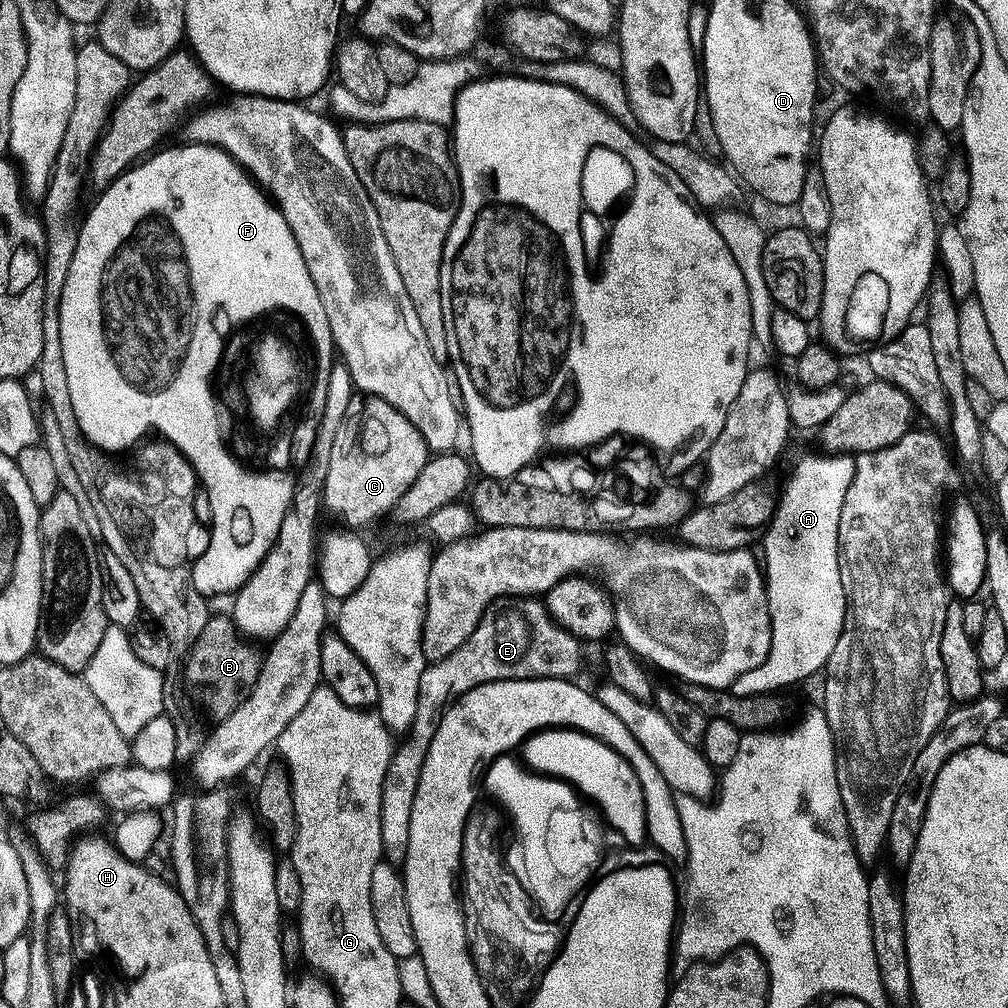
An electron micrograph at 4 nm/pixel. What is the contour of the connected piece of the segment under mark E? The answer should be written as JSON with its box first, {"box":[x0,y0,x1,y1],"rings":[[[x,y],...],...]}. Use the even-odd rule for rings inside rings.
{"box":[382,598,584,865],"rings":[[[508,598],[497,603],[480,621],[470,638],[454,654],[429,663],[420,676],[418,712],[412,731],[407,733],[404,745],[399,745],[392,757],[392,764],[384,779],[382,790],[382,842],[389,864],[403,865],[408,856],[410,822],[414,818],[414,802],[418,798],[418,786],[424,763],[434,734],[440,725],[440,717],[456,701],[487,684],[507,680],[572,680],[584,664],[581,641],[571,632],[560,627],[551,612],[536,598]],[[392,827],[400,828],[400,840],[392,833]]]}

